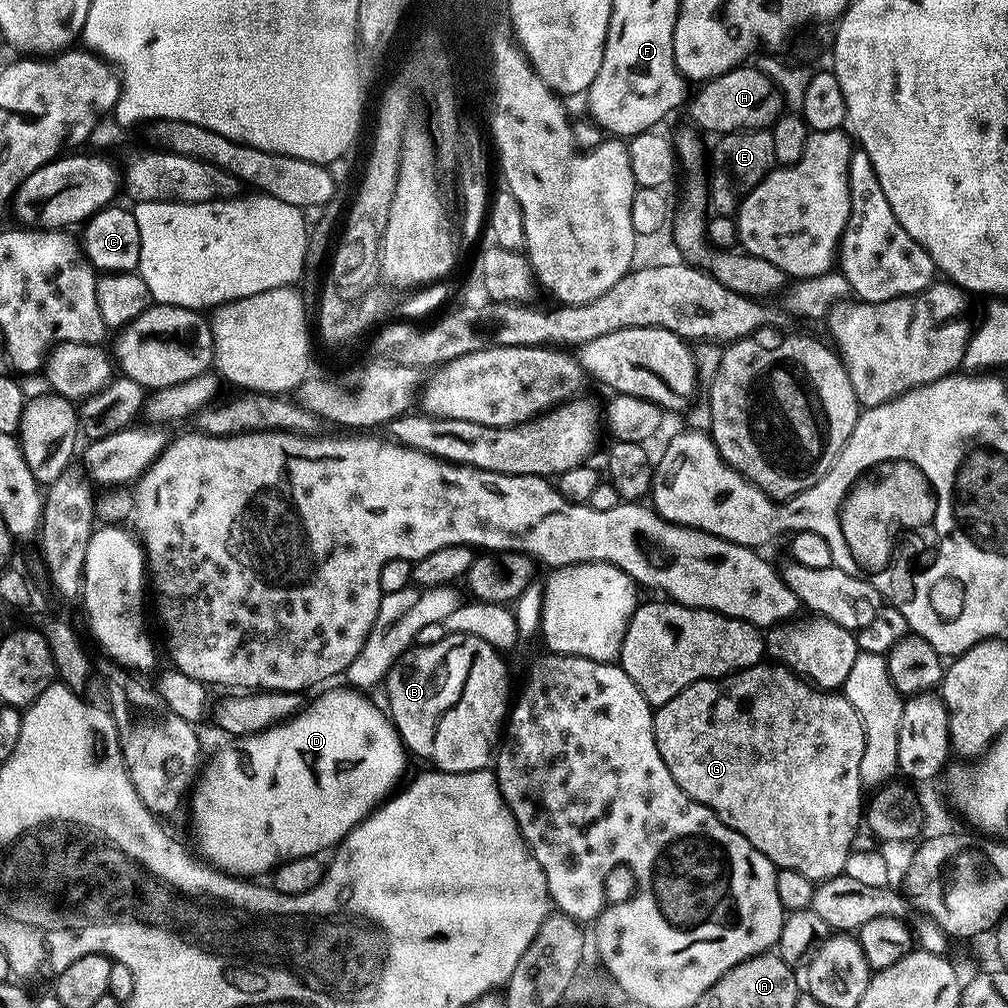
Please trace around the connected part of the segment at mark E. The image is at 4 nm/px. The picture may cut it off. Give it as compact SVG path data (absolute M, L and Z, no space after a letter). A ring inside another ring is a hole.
M757 130L754 132L729 132L721 135L716 144L716 153L711 153L710 183L708 198L710 208L715 215L729 218L737 215L742 199L741 194L760 185L760 181L773 171L774 138L771 131ZM736 192L740 192L739 194Z

